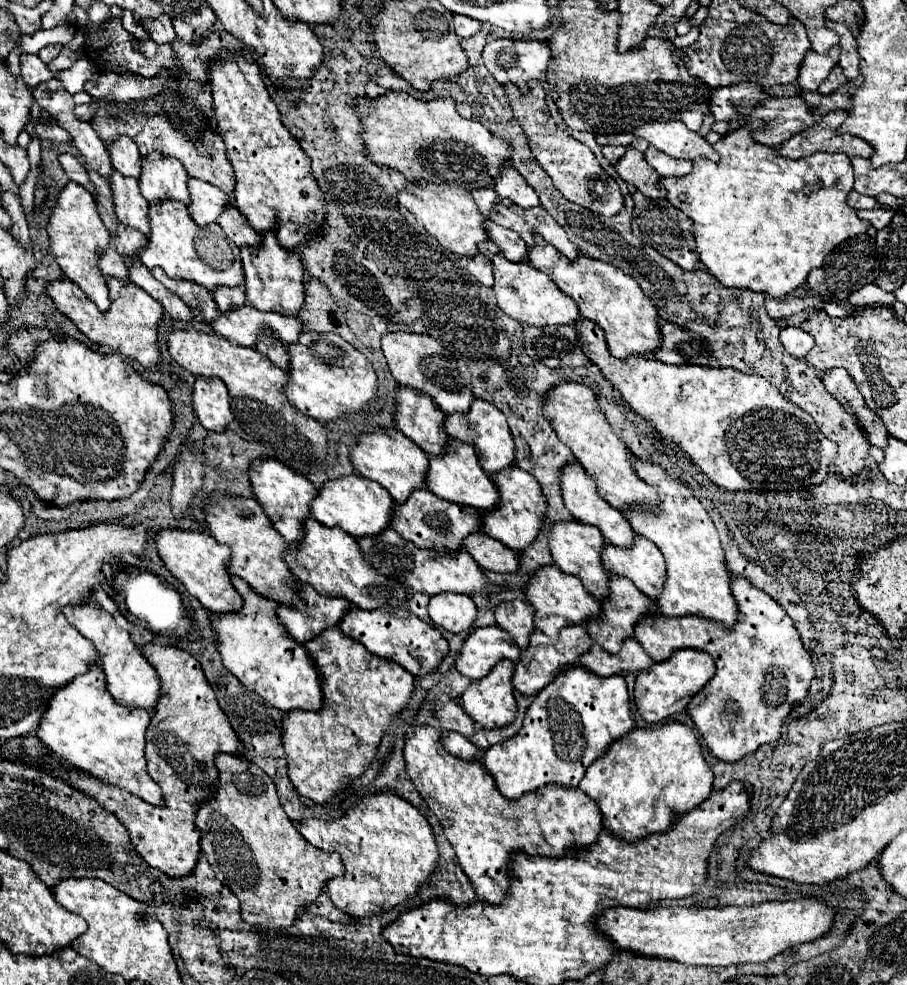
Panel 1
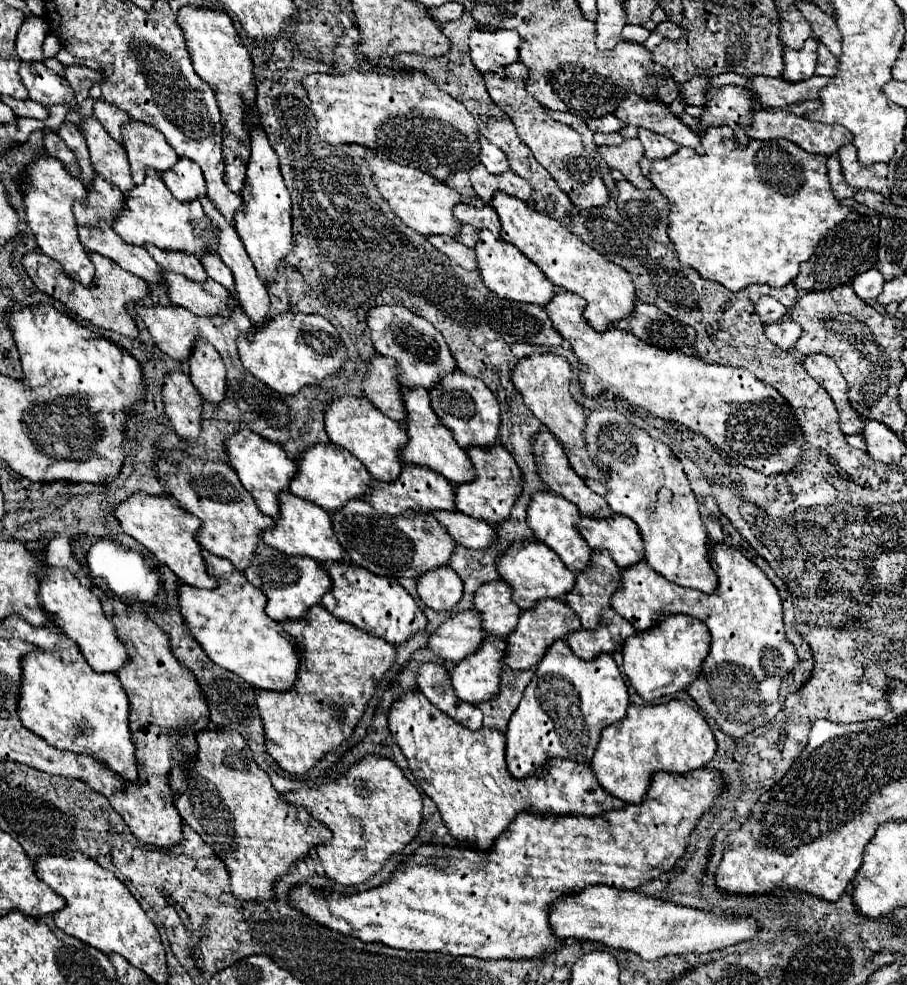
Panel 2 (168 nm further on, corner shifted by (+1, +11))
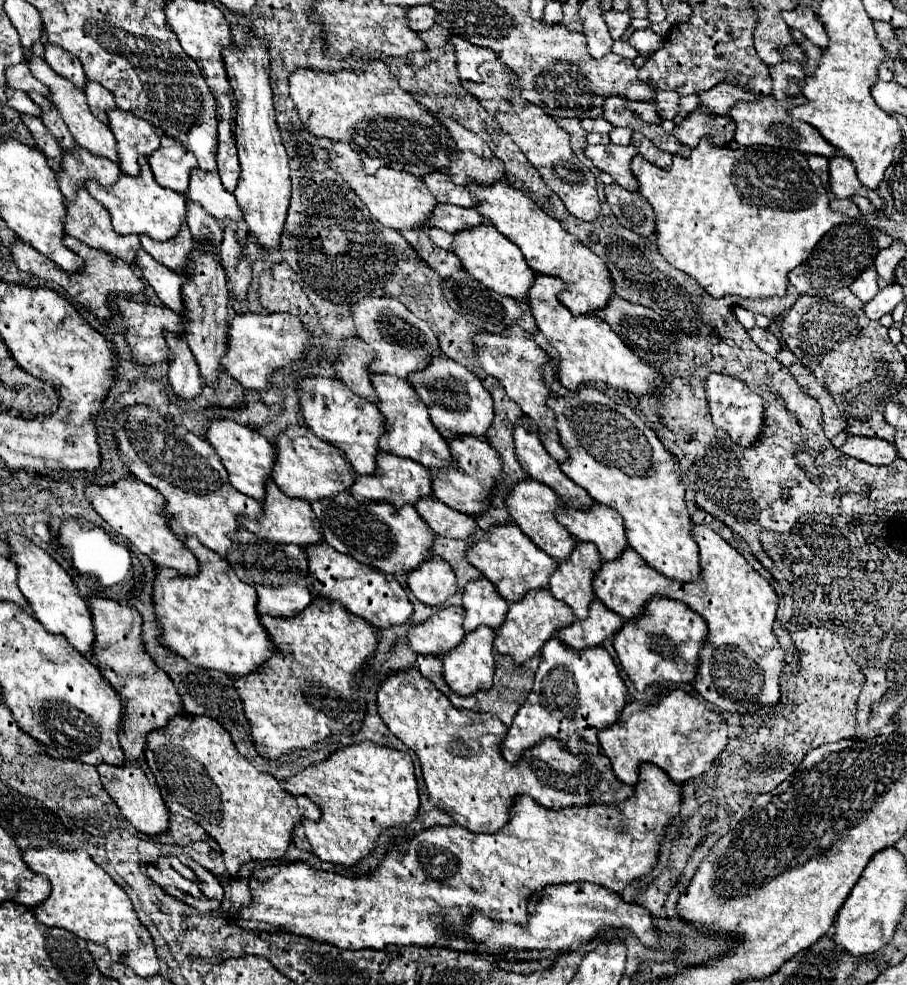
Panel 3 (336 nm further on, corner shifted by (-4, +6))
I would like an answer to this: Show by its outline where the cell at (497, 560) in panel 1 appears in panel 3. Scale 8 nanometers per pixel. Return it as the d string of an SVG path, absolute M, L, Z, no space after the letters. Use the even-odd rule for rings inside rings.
M425 498L425 502L417 502L417 512L421 518L429 522L429 526L443 538L455 538L465 540L471 534L475 534L477 524L467 514L461 514L457 510L451 510L437 498Z

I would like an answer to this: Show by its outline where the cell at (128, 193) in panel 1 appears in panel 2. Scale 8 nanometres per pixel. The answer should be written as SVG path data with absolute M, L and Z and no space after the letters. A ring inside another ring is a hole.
M94 115L86 117L80 123L80 131L86 139L94 171L114 183L122 193L128 193L134 181L130 175L130 165L124 147L108 135L108 131L100 125L100 121L96 121Z

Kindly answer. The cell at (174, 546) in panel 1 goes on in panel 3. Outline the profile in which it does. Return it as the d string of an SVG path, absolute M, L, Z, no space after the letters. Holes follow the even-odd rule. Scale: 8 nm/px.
M119 480L113 486L87 486L87 498L91 500L95 512L121 536L125 536L139 552L149 556L157 566L173 568L183 576L195 576L199 572L199 562L189 548L171 530L171 518L163 514L165 498L141 480Z

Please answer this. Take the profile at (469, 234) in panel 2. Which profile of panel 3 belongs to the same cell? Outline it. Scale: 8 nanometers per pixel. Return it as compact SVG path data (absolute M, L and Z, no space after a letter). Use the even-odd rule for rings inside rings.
M439 228L427 230L427 236L429 236L439 248L445 248L445 250L449 250L449 248L453 246L453 242L455 242L455 236L453 236L453 234L443 232L443 230L439 230Z

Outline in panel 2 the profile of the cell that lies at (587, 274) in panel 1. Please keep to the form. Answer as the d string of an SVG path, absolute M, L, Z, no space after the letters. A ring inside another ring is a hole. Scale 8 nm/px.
M496 193L490 205L500 217L504 241L516 245L534 265L538 265L538 269L554 285L586 299L588 305L584 307L584 319L588 321L590 327L594 327L596 331L604 331L614 321L624 319L632 313L632 305L636 303L634 285L630 281L630 275L622 267L610 263L590 245L580 241L574 233L568 231L568 235L562 235L562 225L556 219L538 213L532 205L520 201L518 197Z

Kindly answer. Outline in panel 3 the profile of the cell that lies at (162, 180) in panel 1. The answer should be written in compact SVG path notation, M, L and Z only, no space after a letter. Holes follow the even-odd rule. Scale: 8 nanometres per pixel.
M121 108L109 114L109 128L117 138L121 172L129 176L139 176L139 156L149 158L161 144L161 134L153 124L141 118L133 118L133 114Z

